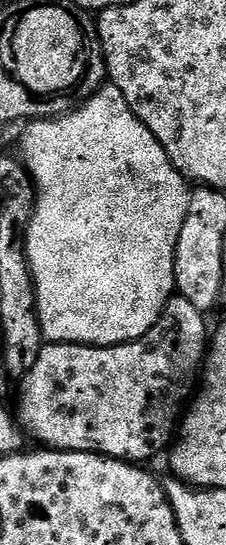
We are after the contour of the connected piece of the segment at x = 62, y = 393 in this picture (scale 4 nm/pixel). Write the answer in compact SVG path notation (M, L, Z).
M177 294L175 297L169 299L168 307L162 313L162 317L154 325L154 329L150 329L150 333L146 333L141 339L136 339L132 343L119 343L113 347L96 347L93 343L49 343L45 342L44 348L38 353L38 361L34 361L34 365L27 373L23 376L24 379L24 392L20 395L20 407L24 410L24 419L23 422L29 423L32 426L32 431L41 439L43 446L48 449L55 449L57 451L95 451L102 455L107 455L114 459L122 459L125 461L144 461L140 459L152 459L156 455L156 451L152 447L156 447L159 443L164 443L168 438L173 438L174 432L177 430L178 424L181 422L182 416L185 414L186 408L189 406L190 400L193 398L194 392L198 387L198 380L202 375L202 368L205 366L208 352L210 350L210 331L208 335L208 323L204 320L204 315L200 312L201 308L197 304L193 303L192 300L188 299L185 295Z

